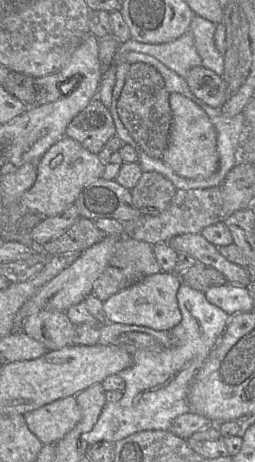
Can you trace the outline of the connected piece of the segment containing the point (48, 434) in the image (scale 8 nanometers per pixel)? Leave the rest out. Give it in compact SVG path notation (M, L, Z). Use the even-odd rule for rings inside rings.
M68 396L24 414L29 430L43 443L55 445L81 420L75 396Z

